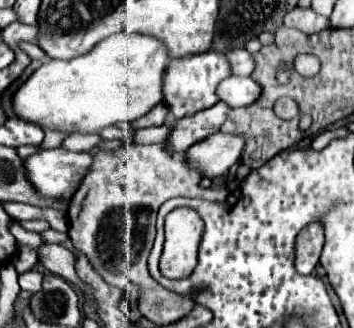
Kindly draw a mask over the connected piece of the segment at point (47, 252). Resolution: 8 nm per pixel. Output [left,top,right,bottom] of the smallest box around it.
[38,243,90,297]

